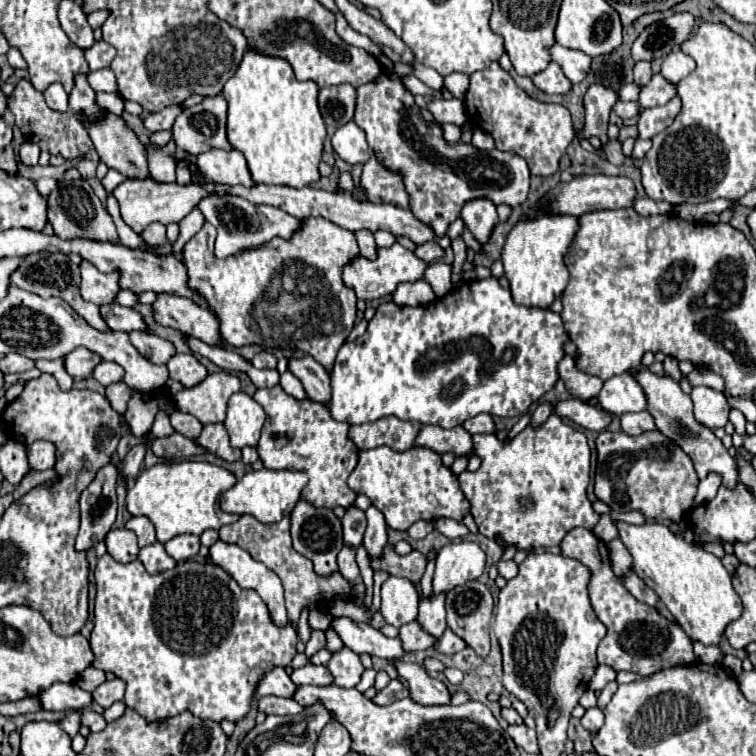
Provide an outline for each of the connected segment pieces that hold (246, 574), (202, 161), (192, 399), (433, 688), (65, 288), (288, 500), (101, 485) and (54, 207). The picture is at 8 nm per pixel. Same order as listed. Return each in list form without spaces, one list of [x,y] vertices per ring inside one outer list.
[[[221,540],[209,548],[209,558],[213,564],[229,572],[239,586],[257,590],[257,594],[267,604],[275,626],[289,624],[287,610],[283,604],[283,586],[279,582],[279,576],[273,570],[269,570],[261,562],[255,562],[251,554],[239,548],[237,544],[227,544]]]
[[[209,150],[205,154],[197,156],[197,168],[199,174],[205,176],[207,180],[213,180],[217,184],[227,184],[227,186],[255,186],[245,156],[239,150]]]
[[[217,372],[209,374],[205,382],[177,392],[173,396],[173,402],[177,402],[177,410],[193,414],[201,424],[223,422],[227,412],[227,400],[239,390],[241,384],[235,374]]]
[[[397,664],[399,670],[399,678],[407,680],[411,698],[417,704],[423,706],[435,706],[435,704],[449,704],[451,702],[451,694],[447,690],[447,686],[441,680],[433,680],[429,678],[429,674],[417,666],[417,664]]]
[[[41,252],[41,254],[29,254],[21,260],[21,266],[11,274],[11,284],[33,292],[41,298],[51,298],[57,296],[61,300],[65,300],[89,326],[93,326],[95,330],[101,332],[109,332],[109,326],[105,324],[105,320],[99,314],[99,306],[85,302],[79,294],[79,266],[73,264],[67,254],[51,254],[51,252]]]
[[[253,470],[221,496],[221,508],[233,514],[251,514],[263,524],[273,524],[291,514],[293,506],[301,498],[301,490],[305,488],[307,480],[309,478],[303,470]]]
[[[109,462],[97,470],[93,482],[81,492],[81,528],[75,544],[77,550],[93,548],[111,530],[117,514],[117,476],[119,470],[113,462]]]
[[[85,180],[65,184],[49,194],[49,222],[55,234],[65,240],[85,238],[85,240],[97,240],[97,242],[121,244],[111,214],[105,210],[105,206],[101,204],[101,200],[95,196],[93,188]]]

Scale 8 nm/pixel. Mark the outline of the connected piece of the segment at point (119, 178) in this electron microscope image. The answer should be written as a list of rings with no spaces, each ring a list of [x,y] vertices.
[[[109,170],[107,176],[105,176],[101,182],[103,182],[103,188],[105,188],[107,192],[111,192],[111,190],[115,190],[123,180],[125,180],[125,176],[123,176],[121,172],[117,172],[117,170]]]

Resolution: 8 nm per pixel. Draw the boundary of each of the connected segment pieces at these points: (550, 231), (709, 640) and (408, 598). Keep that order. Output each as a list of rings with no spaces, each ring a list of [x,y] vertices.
[[[541,204],[535,210],[535,216],[523,216],[507,236],[503,246],[503,266],[505,276],[511,282],[511,294],[515,304],[523,306],[541,306],[549,308],[557,296],[563,294],[569,282],[569,270],[563,262],[563,256],[573,242],[573,236],[579,230],[579,216],[553,214]]]
[[[619,522],[617,526],[621,542],[633,556],[633,570],[659,596],[659,600],[673,614],[675,622],[693,642],[717,646],[729,622],[737,620],[743,612],[741,598],[733,590],[731,576],[721,560],[681,540],[667,524],[661,522],[645,522],[639,526]]]
[[[389,576],[381,588],[381,614],[387,624],[401,628],[417,618],[419,594],[407,578]]]

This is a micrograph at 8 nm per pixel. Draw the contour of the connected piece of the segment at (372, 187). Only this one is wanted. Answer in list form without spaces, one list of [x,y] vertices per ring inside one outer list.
[[[371,156],[371,160],[363,168],[361,186],[367,190],[369,200],[375,204],[391,202],[391,204],[399,206],[401,202],[405,202],[409,206],[409,196],[403,188],[401,178],[397,174],[389,172],[381,162],[377,162],[375,156]]]

